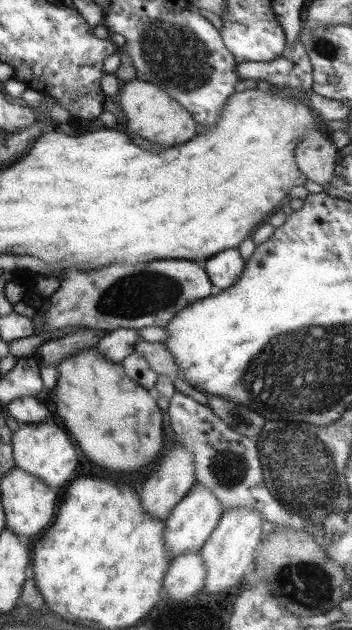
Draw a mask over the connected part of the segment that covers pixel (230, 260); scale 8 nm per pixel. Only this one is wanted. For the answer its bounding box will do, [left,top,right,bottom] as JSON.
[204,248,245,290]

